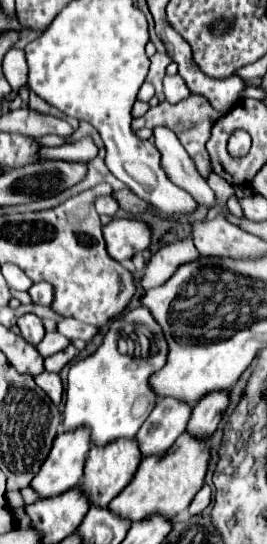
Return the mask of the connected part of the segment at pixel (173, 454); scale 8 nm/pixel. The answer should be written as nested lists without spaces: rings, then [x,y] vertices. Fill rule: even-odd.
[[[184,433],[176,439],[176,445],[168,449],[168,453],[144,457],[130,485],[110,505],[112,509],[116,509],[116,513],[128,513],[132,521],[138,521],[140,517],[150,517],[152,513],[164,513],[174,521],[176,515],[190,505],[192,497],[204,485],[208,465],[210,465],[208,441]]]

